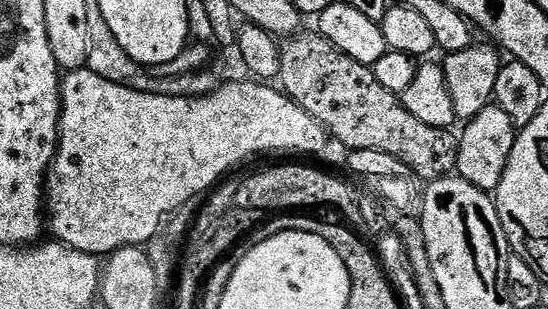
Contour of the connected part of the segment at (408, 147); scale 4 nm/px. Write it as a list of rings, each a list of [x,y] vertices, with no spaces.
[[[300,31],[280,45],[278,85],[288,98],[298,103],[325,130],[333,142],[341,141],[345,150],[382,151],[394,155],[413,174],[431,183],[456,173],[460,142],[452,129],[426,127],[414,119],[397,94],[378,83],[373,66],[354,63],[342,55],[319,32]]]

